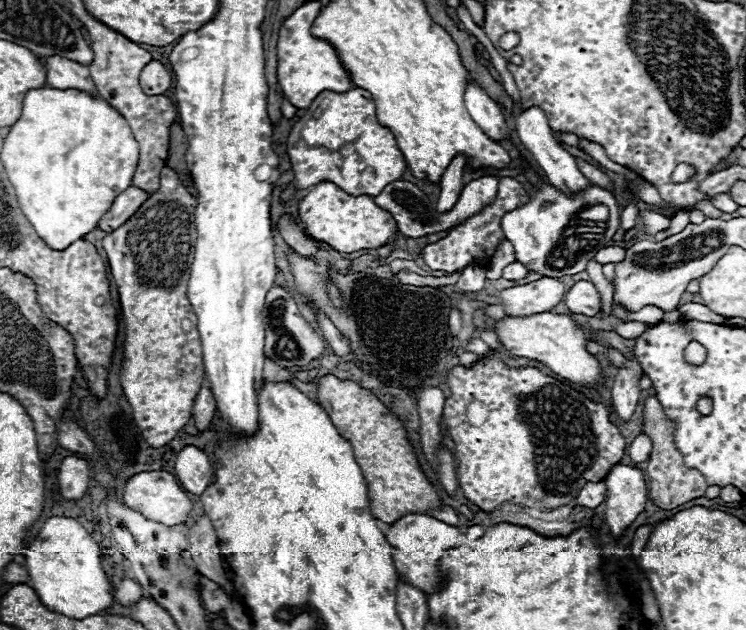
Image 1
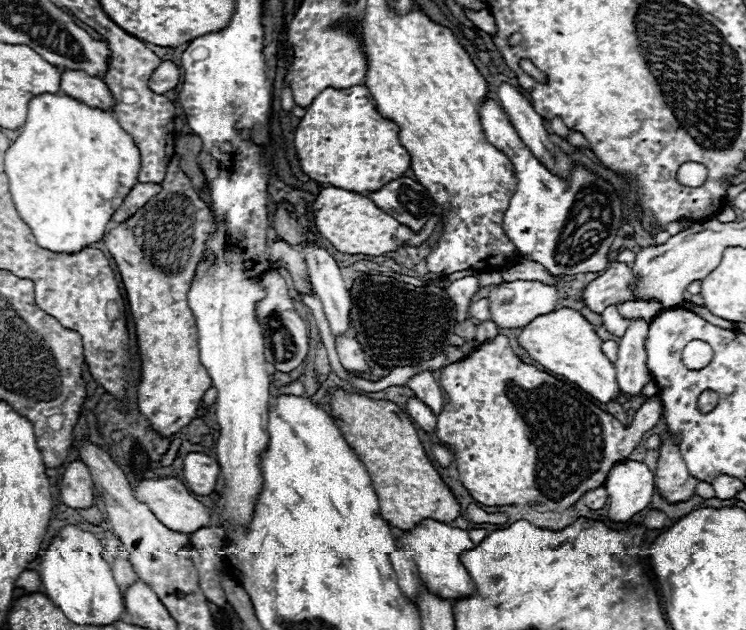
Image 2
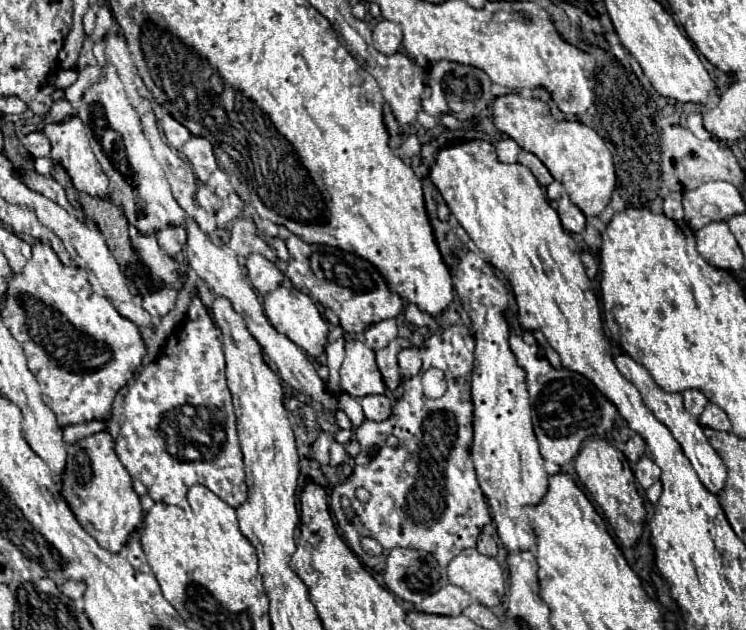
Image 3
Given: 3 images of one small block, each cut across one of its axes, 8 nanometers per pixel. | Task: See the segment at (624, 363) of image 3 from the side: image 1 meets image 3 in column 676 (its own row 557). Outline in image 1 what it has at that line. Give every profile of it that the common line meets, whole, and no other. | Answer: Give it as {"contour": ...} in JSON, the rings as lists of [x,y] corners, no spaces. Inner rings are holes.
{"contour":[[[426,514],[402,516],[390,528],[386,528],[386,538],[394,548],[394,564],[398,574],[426,594],[438,592],[444,586],[440,568],[438,568],[438,562],[444,556],[444,552],[450,552],[452,548],[458,548],[464,544],[464,534],[456,526],[450,526]]]}

